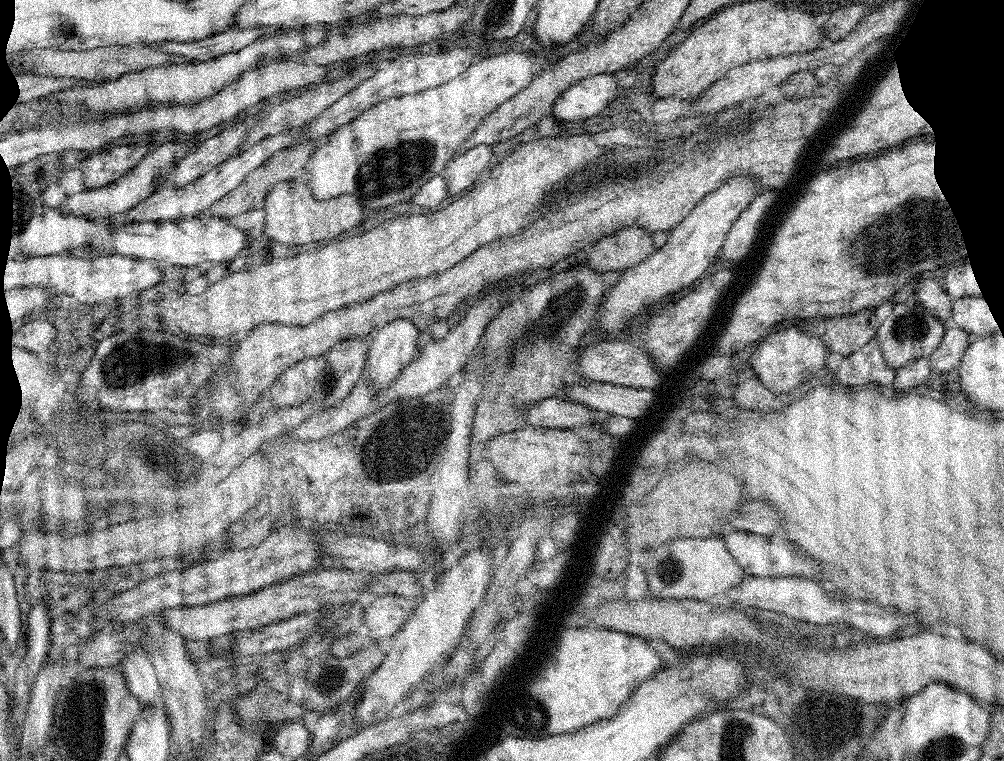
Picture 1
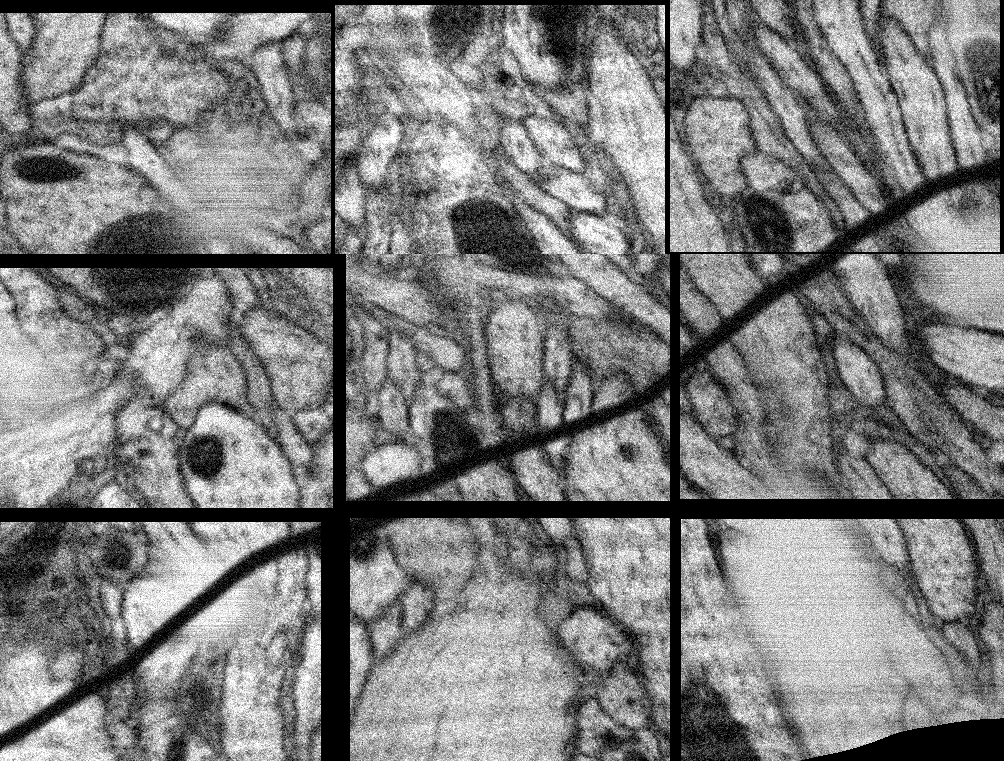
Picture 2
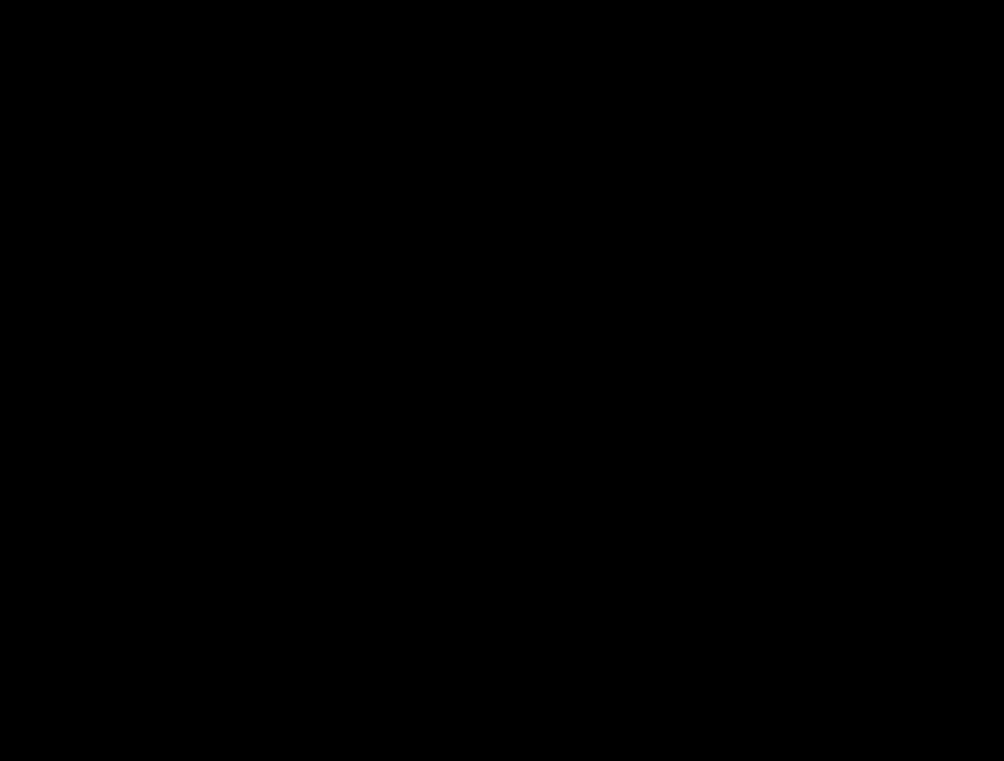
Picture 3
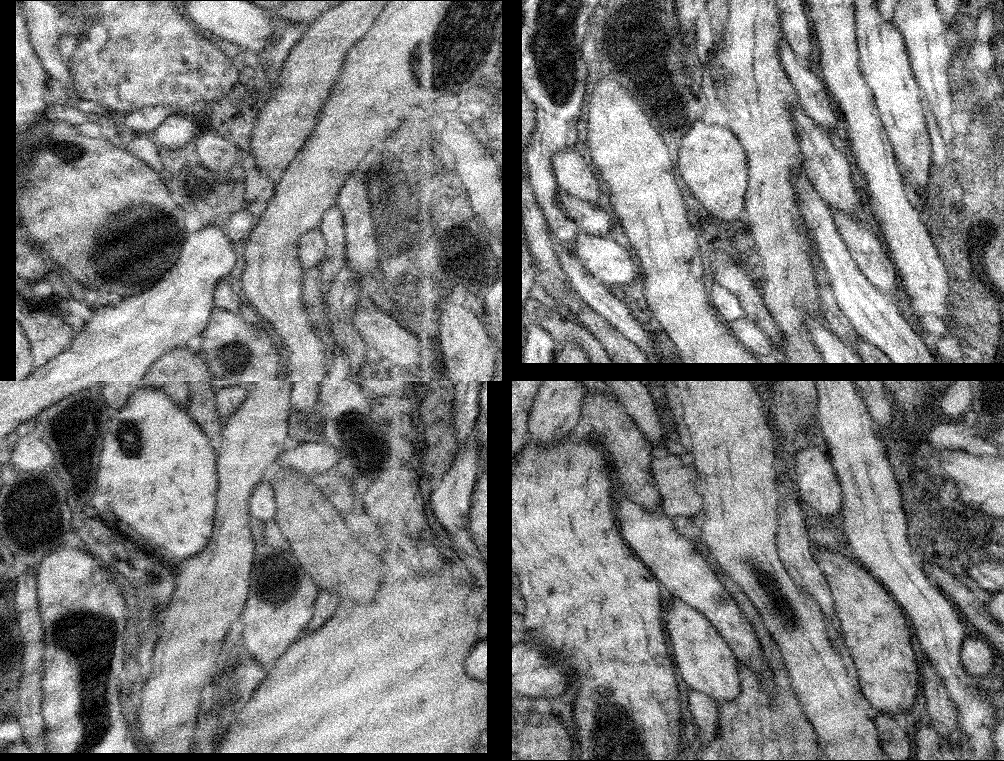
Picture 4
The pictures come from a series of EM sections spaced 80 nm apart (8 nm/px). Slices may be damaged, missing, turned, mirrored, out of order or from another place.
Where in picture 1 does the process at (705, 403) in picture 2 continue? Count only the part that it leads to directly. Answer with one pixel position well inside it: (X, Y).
(615, 251)

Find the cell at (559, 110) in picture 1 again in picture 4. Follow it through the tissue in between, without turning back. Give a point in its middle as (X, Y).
(816, 480)

